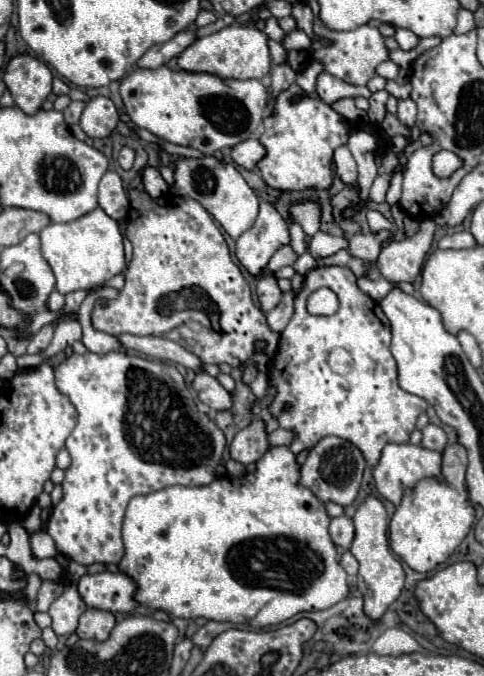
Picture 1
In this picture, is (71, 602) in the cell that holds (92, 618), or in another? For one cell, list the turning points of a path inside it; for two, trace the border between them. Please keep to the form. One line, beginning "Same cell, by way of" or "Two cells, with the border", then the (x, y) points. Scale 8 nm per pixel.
Two cells, with the border (76, 633), (79, 619), (88, 608)

